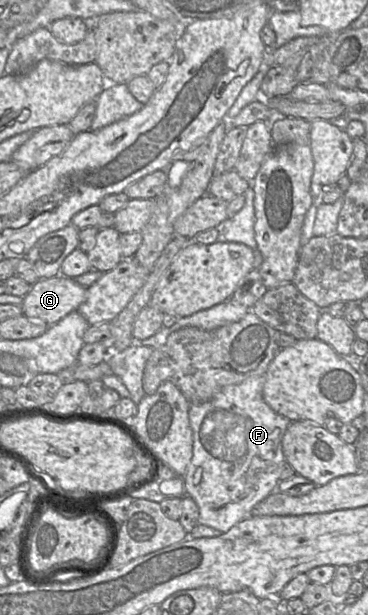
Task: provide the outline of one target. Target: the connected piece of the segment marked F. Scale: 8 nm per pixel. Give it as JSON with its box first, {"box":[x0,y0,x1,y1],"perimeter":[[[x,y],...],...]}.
{"box":[184,376,291,532],"perimeter":[[[252,376],[238,384],[223,387],[209,401],[191,405],[189,420],[193,431],[193,456],[184,475],[186,495],[198,505],[199,524],[227,532],[251,515],[252,508],[277,491],[285,461],[281,440],[291,421],[273,411],[263,399],[265,376]]]}

